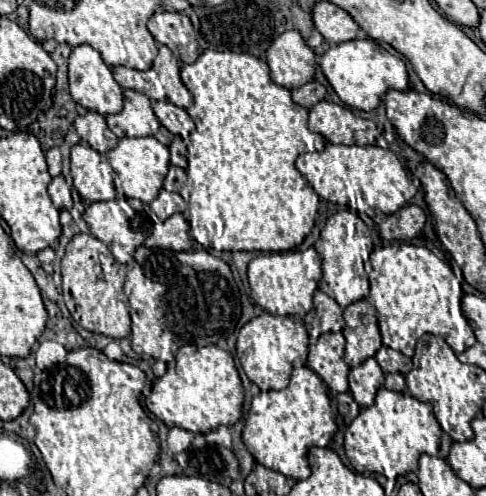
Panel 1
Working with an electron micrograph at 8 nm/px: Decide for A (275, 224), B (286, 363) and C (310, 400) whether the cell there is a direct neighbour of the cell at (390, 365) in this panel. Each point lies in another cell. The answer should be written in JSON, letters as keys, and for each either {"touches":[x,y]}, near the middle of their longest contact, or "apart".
{"A":"apart","B":"apart","C":"apart"}

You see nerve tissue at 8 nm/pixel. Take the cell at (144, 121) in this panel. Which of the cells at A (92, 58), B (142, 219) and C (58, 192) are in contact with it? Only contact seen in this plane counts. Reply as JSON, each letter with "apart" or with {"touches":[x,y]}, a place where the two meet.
{"A":{"touches":[122,105]},"B":"apart","C":"apart"}

